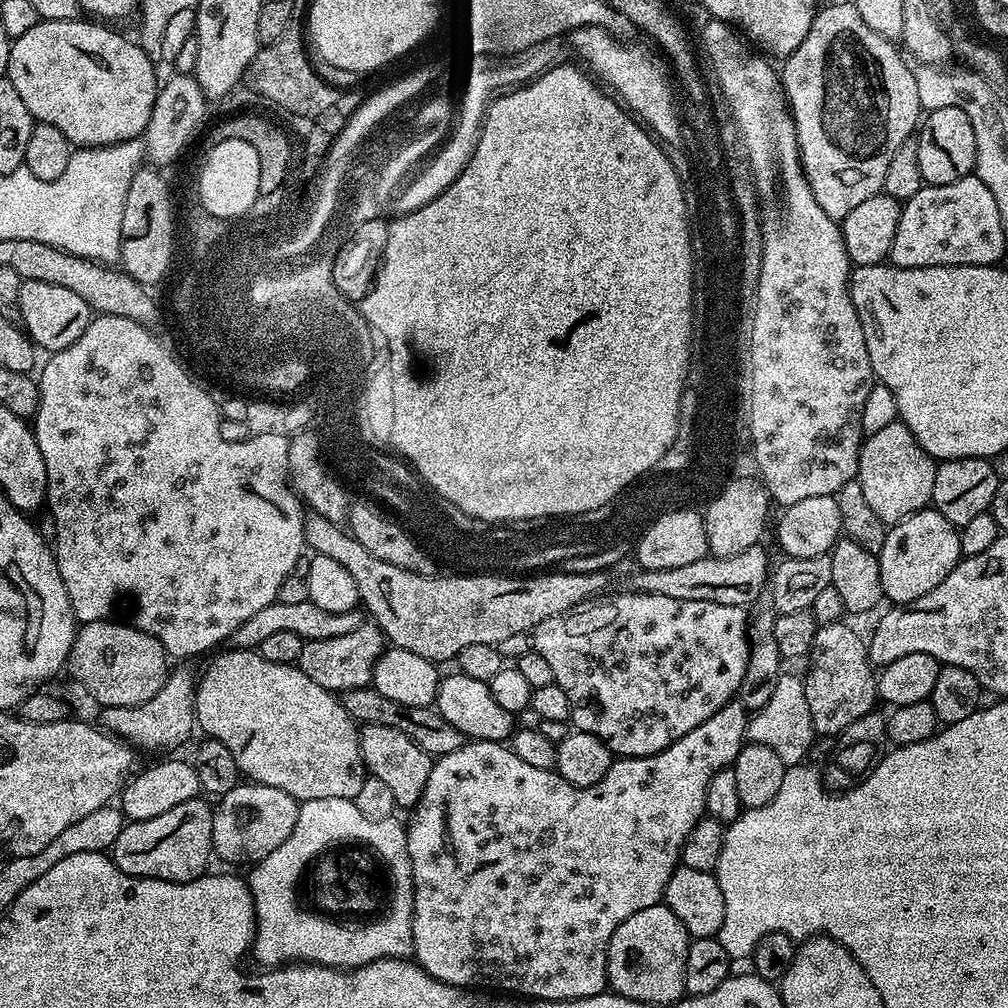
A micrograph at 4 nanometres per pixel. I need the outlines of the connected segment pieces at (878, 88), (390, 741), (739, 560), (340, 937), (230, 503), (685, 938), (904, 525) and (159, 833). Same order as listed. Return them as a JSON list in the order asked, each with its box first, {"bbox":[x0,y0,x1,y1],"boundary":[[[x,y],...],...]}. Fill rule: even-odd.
[{"bbox":[783,2,921,222],"boundary":[[[844,2],[832,4],[829,8],[821,7],[812,19],[806,38],[802,38],[802,46],[783,61],[784,97],[788,99],[788,111],[796,127],[800,165],[804,168],[810,190],[814,190],[818,206],[822,206],[822,210],[837,222],[844,221],[846,214],[850,214],[854,206],[866,202],[866,198],[881,195],[886,170],[890,170],[890,161],[894,154],[898,154],[898,146],[905,144],[921,123],[918,85],[908,69],[909,61],[896,47],[893,41],[870,30],[852,3]]]},{"bbox":[359,724,434,810],"boundary":[[[366,724],[359,729],[360,753],[364,759],[365,769],[372,772],[384,783],[386,791],[392,795],[392,800],[400,808],[411,810],[422,798],[422,790],[426,790],[426,778],[430,778],[434,760],[422,746],[410,742],[406,734],[394,730],[390,726]]]},{"bbox":[623,544,770,608],"boundary":[[[760,544],[750,546],[750,550],[742,550],[742,554],[709,554],[686,566],[670,566],[662,570],[637,567],[635,571],[624,580],[623,587],[629,592],[666,594],[666,598],[678,598],[682,602],[718,602],[739,608],[755,604],[756,599],[766,591],[770,580],[768,552]]]},{"bbox":[246,798,414,970],"boundary":[[[314,798],[306,800],[300,804],[298,810],[298,822],[294,822],[294,830],[290,834],[290,838],[286,838],[286,842],[282,842],[282,846],[278,846],[278,850],[274,850],[266,858],[262,858],[251,869],[252,872],[246,876],[246,883],[250,894],[254,898],[254,906],[256,907],[256,938],[250,945],[251,955],[256,955],[256,960],[265,969],[271,970],[281,966],[287,966],[293,962],[303,962],[305,964],[321,964],[324,968],[338,968],[341,970],[355,970],[366,966],[375,960],[387,960],[389,958],[408,958],[412,956],[412,915],[414,914],[414,886],[412,885],[412,867],[408,861],[408,847],[406,846],[406,838],[408,833],[403,823],[399,824],[396,820],[371,820],[362,809],[359,808],[356,800],[347,800],[346,798]],[[340,836],[360,836],[360,840],[372,840],[372,844],[376,844],[376,848],[380,848],[380,852],[384,852],[384,860],[388,860],[388,865],[392,868],[392,880],[396,880],[396,900],[392,900],[392,912],[388,912],[388,916],[384,916],[384,920],[380,920],[380,924],[368,924],[361,928],[343,928],[341,924],[328,924],[327,922],[314,922],[305,914],[300,912],[300,908],[296,908],[296,900],[292,900],[292,884],[296,884],[296,872],[300,872],[300,864],[304,864],[304,860],[308,860],[308,856],[316,853],[316,848],[328,844],[328,840],[340,840]]]},{"bbox":[34,315,306,657],"boundary":[[[97,315],[86,326],[86,330],[82,330],[82,338],[78,338],[78,342],[74,342],[70,346],[66,346],[62,350],[51,353],[47,357],[48,361],[39,369],[38,383],[40,385],[40,397],[38,398],[38,410],[34,417],[34,431],[36,433],[36,441],[38,442],[38,450],[42,450],[42,462],[46,462],[46,482],[48,483],[48,499],[46,501],[47,511],[52,511],[52,524],[56,527],[56,544],[54,540],[54,551],[56,554],[56,565],[58,566],[58,574],[62,574],[62,582],[66,586],[66,594],[70,598],[70,606],[72,613],[76,615],[80,624],[89,624],[95,620],[111,620],[119,618],[121,621],[133,624],[134,627],[142,629],[146,634],[150,634],[154,638],[158,638],[158,642],[169,657],[176,656],[200,656],[203,652],[211,653],[218,644],[223,640],[227,641],[234,634],[234,630],[238,630],[238,626],[242,626],[242,622],[246,622],[246,618],[254,618],[254,614],[258,614],[258,610],[262,610],[265,606],[276,603],[282,582],[286,582],[288,576],[293,575],[297,571],[296,563],[300,560],[300,555],[306,552],[304,542],[304,522],[306,519],[306,508],[299,496],[296,495],[292,485],[288,479],[288,442],[289,437],[283,436],[280,432],[267,430],[259,432],[256,435],[249,435],[247,440],[242,442],[226,442],[226,438],[222,438],[220,433],[221,415],[217,401],[212,401],[212,396],[164,349],[164,344],[158,337],[152,333],[145,325],[134,322],[130,318],[118,318],[117,316]]]},{"bbox":[608,902,690,1006],"boundary":[[[661,902],[630,914],[608,947],[608,988],[622,998],[642,1002],[645,1006],[668,1004],[675,1006],[685,999],[684,975],[686,974],[686,954],[690,937],[686,926],[674,918],[674,910]]]},{"bbox":[878,506,960,606],"boundary":[[[929,506],[910,514],[904,520],[888,528],[888,537],[878,554],[880,561],[880,577],[882,578],[883,599],[896,606],[907,606],[922,598],[922,594],[930,594],[950,570],[959,564],[960,534],[957,525],[952,524]]]},{"bbox":[110,798,213,884],"boundary":[[[197,798],[158,814],[158,818],[146,818],[125,823],[122,834],[110,849],[110,859],[131,876],[169,880],[188,884],[209,871],[208,859],[213,859],[212,851],[212,810],[207,799]]]}]

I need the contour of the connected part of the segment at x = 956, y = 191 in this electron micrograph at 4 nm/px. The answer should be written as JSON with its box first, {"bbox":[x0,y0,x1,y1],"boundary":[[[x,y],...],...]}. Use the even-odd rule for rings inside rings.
{"bbox":[890,174,1006,268],"boundary":[[[973,174],[949,184],[925,184],[918,190],[918,194],[914,194],[914,198],[903,201],[898,218],[898,230],[894,230],[890,260],[899,268],[947,264],[999,265],[1003,261],[1000,259],[1004,256],[1004,248],[1006,241],[1002,238],[1002,218],[998,218],[998,202],[994,202],[994,194],[986,190],[986,182],[982,182]]]}

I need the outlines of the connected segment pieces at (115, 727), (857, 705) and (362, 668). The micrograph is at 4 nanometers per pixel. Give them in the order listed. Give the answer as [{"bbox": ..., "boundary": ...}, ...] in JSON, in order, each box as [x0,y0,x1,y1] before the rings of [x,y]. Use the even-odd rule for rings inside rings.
[{"bbox":[99,667,197,752],"boundary":[[[173,667],[168,673],[168,681],[162,686],[162,690],[158,690],[158,694],[154,694],[154,698],[150,698],[150,702],[142,702],[142,706],[103,709],[99,713],[99,723],[113,737],[123,738],[137,749],[145,748],[148,752],[156,752],[159,748],[176,748],[179,744],[186,743],[192,728],[194,732],[197,727],[197,683],[197,677],[192,677],[190,669]]]},{"bbox":[802,623,878,737],"boundary":[[[844,623],[819,625],[814,634],[814,646],[806,657],[808,673],[802,676],[806,706],[810,706],[810,718],[819,735],[839,737],[850,722],[858,722],[858,718],[873,711],[878,704],[877,673],[868,660],[865,637],[860,637],[850,625]]]},{"bbox":[298,622,386,694],"boundary":[[[361,622],[357,628],[350,630],[350,634],[341,634],[339,638],[304,641],[298,667],[327,692],[339,694],[346,690],[369,687],[374,666],[385,650],[386,641],[380,627],[374,622]]]}]

